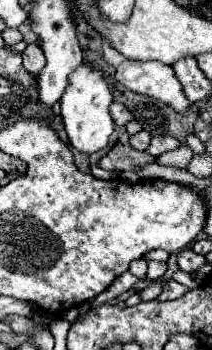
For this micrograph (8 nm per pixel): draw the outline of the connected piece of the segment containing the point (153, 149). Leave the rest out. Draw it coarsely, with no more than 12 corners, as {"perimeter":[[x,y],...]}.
{"perimeter":[[155,137],[147,147],[147,155],[159,157],[179,147],[171,137]]}

